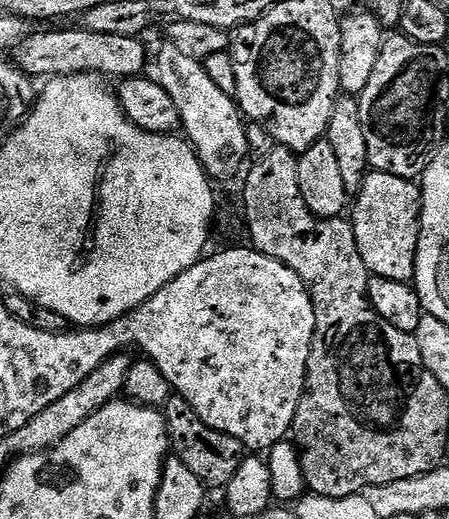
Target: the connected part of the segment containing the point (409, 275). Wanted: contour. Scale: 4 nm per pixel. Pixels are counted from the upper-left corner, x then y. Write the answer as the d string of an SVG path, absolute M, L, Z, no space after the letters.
M370 171L352 201L351 223L359 254L369 273L404 284L416 277L421 233L421 189L414 181L404 180L395 174Z

